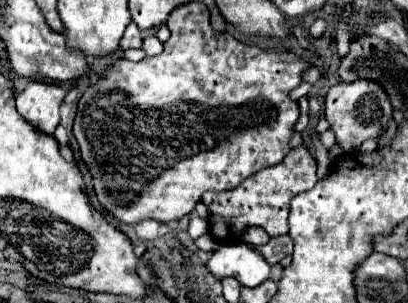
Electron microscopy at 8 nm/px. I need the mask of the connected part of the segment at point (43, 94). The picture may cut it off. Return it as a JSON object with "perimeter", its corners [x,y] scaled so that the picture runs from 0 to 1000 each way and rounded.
{"perimeter":[[[71,271],[42,317],[42,370],[86,429],[125,449],[145,416],[145,350],[159,310],[164,297],[140,277]]]}

